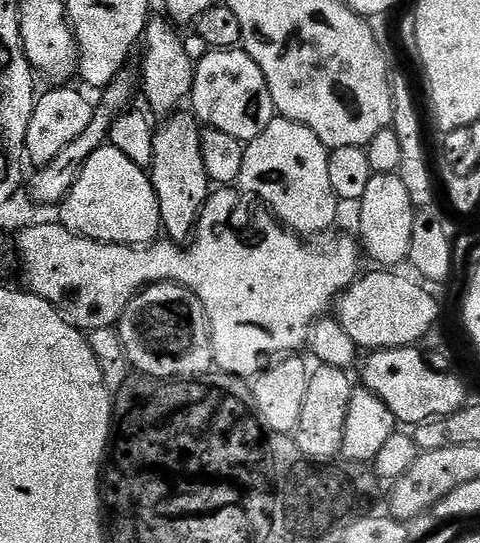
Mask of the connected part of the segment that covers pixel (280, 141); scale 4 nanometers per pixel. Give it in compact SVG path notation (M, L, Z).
M280 115L274 116L267 131L245 145L240 192L258 197L280 224L298 235L309 238L316 233L325 233L336 223L339 208L327 172L329 155L330 150L326 149L315 131L303 123L288 121Z

